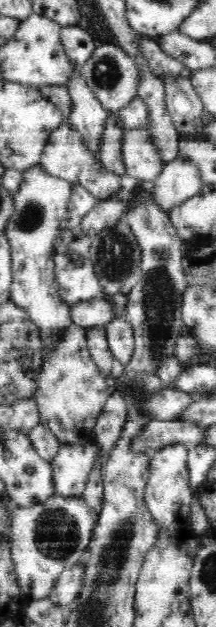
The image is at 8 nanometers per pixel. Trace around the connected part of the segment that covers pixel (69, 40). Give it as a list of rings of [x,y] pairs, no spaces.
[[[79,26],[63,27],[60,41],[63,52],[77,67],[85,65],[97,47],[97,41],[93,33]]]

